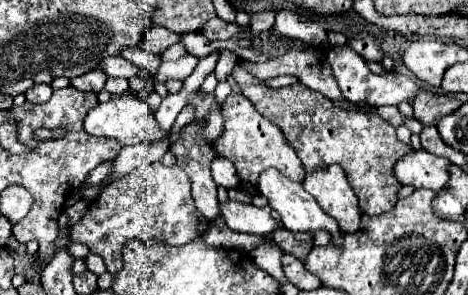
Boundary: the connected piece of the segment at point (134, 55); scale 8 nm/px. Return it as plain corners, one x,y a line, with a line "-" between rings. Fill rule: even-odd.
127,48
121,56
125,56
127,60
131,60
133,64
137,66
143,66
143,68
149,68
149,72
157,72
159,64
161,64
161,56
155,56
143,48

